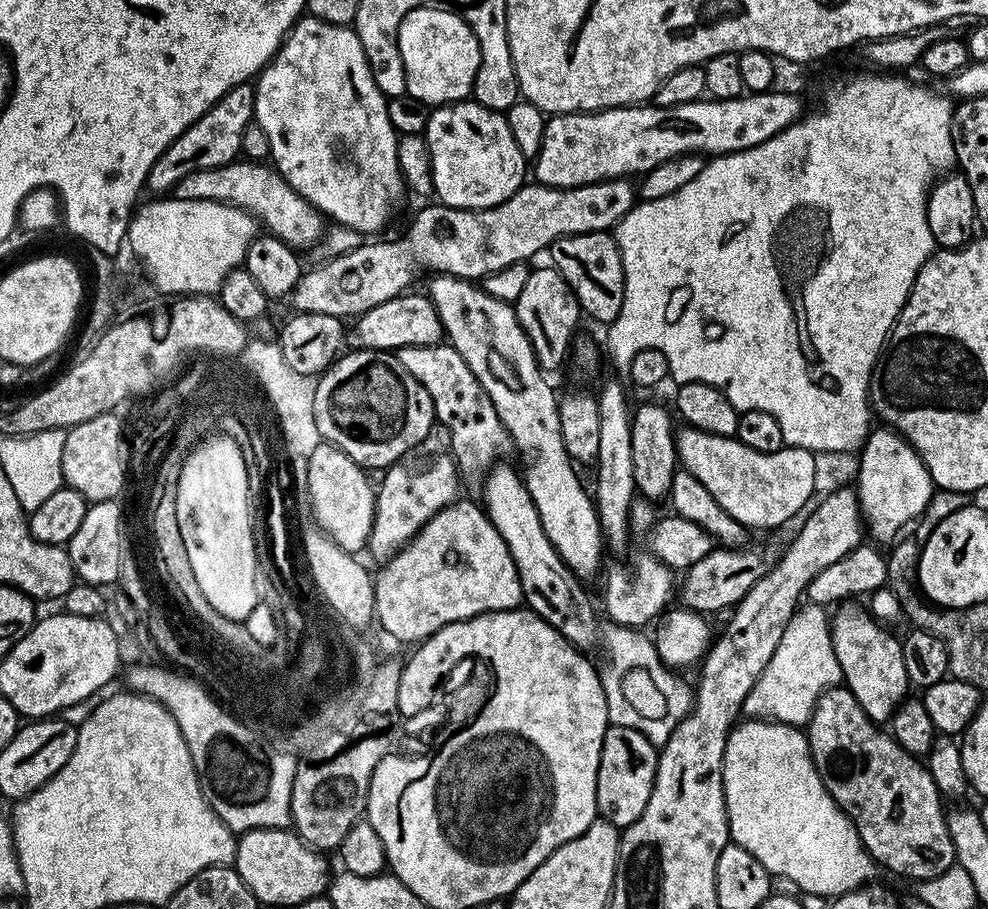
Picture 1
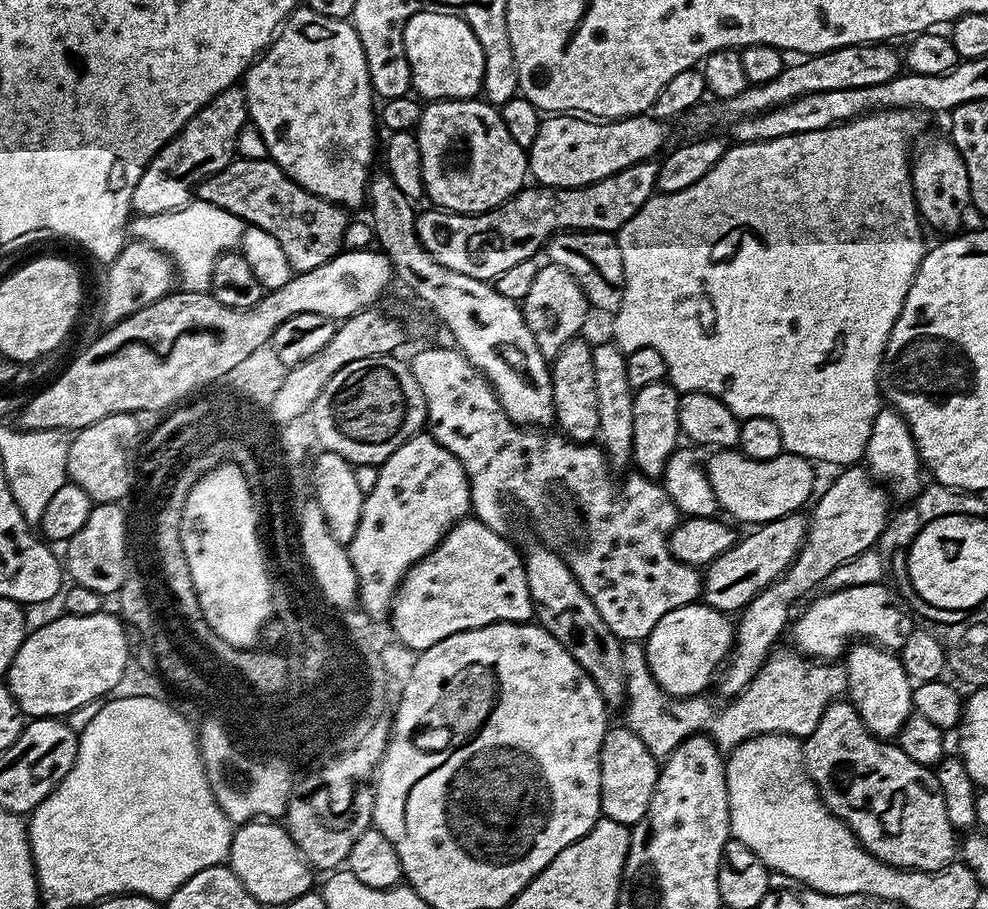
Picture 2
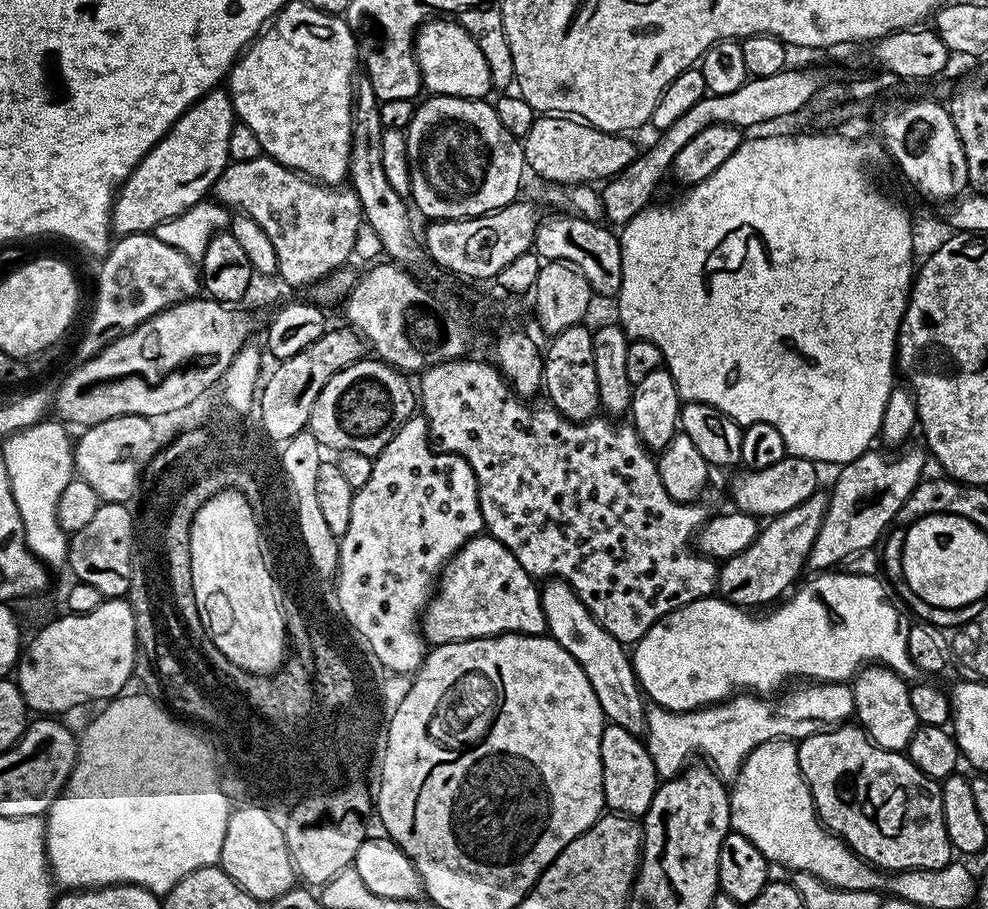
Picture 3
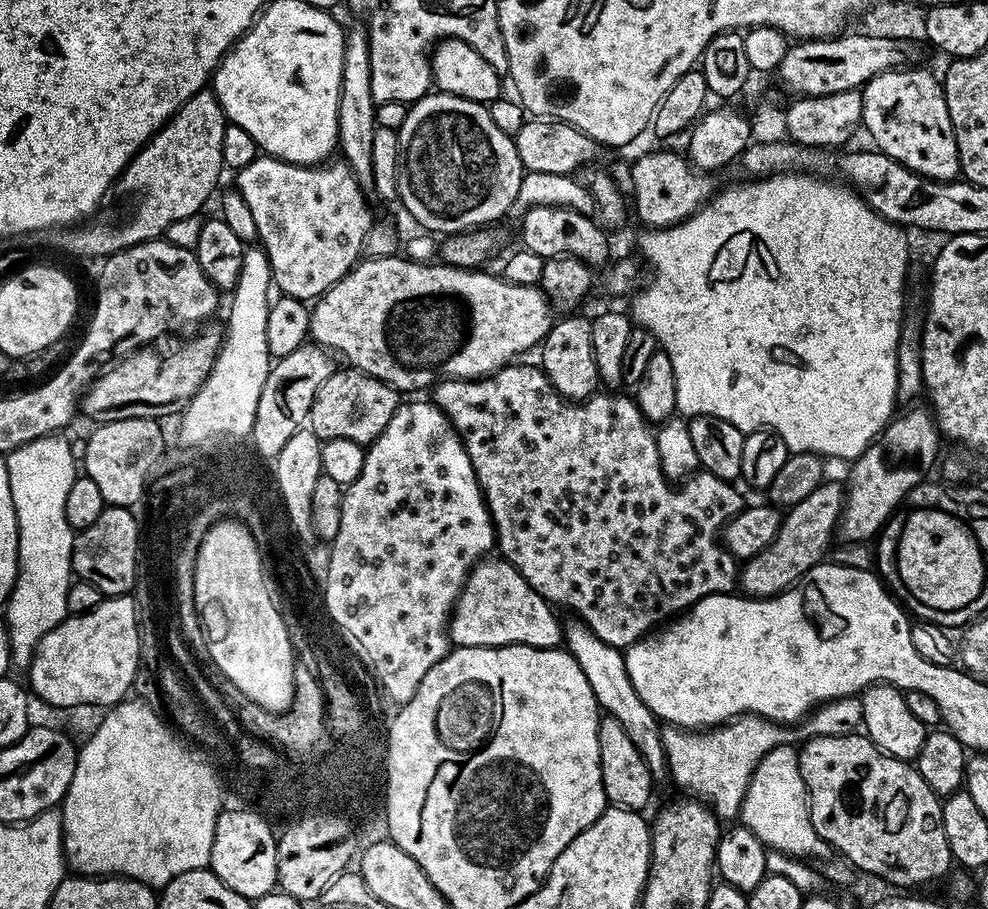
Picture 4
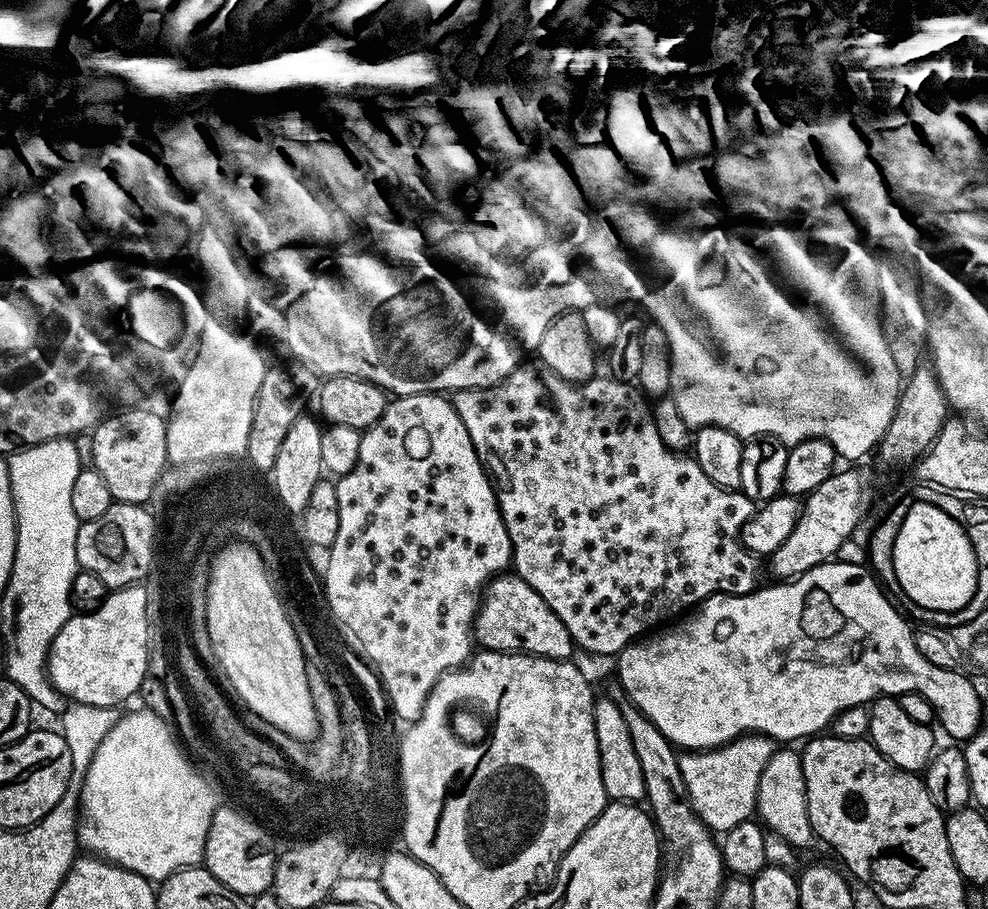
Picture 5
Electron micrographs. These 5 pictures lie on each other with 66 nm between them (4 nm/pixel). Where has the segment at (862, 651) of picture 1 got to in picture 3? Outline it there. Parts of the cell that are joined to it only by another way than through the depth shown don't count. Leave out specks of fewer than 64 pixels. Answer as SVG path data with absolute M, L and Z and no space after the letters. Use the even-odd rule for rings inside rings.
M865 666L856 673L850 687L856 707L854 716L859 727L880 748L891 752L904 752L918 727L914 706L910 706L909 681L889 668Z

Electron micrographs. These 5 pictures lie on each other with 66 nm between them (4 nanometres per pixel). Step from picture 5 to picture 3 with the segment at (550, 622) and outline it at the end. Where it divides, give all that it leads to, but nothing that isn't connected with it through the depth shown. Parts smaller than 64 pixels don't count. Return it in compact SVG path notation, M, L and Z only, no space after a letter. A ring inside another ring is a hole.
M481 534L467 540L444 565L438 577L438 591L422 613L422 631L425 641L432 646L507 632L545 635L540 588L502 542Z

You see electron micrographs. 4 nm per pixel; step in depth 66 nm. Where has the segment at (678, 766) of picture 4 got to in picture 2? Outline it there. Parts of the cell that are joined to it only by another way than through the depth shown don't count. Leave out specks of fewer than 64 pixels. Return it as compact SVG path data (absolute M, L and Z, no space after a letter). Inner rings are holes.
M625 643L623 650L628 708L626 726L642 738L642 746L657 758L667 758L686 737L697 734L711 736L721 750L734 749L752 736L768 736L771 732L806 738L818 726L824 711L848 691L847 667L836 662L821 662L796 650L776 650L739 696L731 697L725 708L715 708L704 694L677 698L663 692L650 674L648 659L639 643Z

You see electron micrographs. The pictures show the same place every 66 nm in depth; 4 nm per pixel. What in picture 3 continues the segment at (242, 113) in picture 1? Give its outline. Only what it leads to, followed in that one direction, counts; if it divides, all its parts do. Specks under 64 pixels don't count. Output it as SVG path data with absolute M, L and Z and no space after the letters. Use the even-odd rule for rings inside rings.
M217 86L207 92L201 100L196 100L174 122L174 126L156 145L148 151L146 158L138 162L138 166L124 179L116 199L112 201L111 231L117 237L138 234L139 232L151 233L162 222L175 216L181 216L187 208L193 208L205 199L204 196L213 191L216 179L222 170L228 167L228 151L230 150L230 130L238 123L236 111L232 105L232 97L223 87Z

